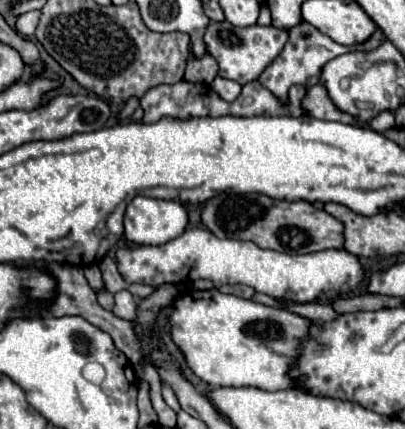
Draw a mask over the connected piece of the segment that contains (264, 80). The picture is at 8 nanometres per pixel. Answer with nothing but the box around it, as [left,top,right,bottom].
[259,21,353,103]

